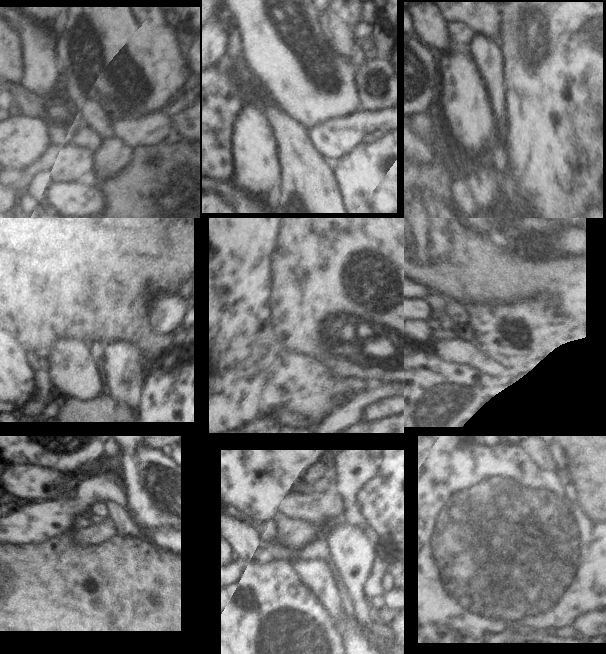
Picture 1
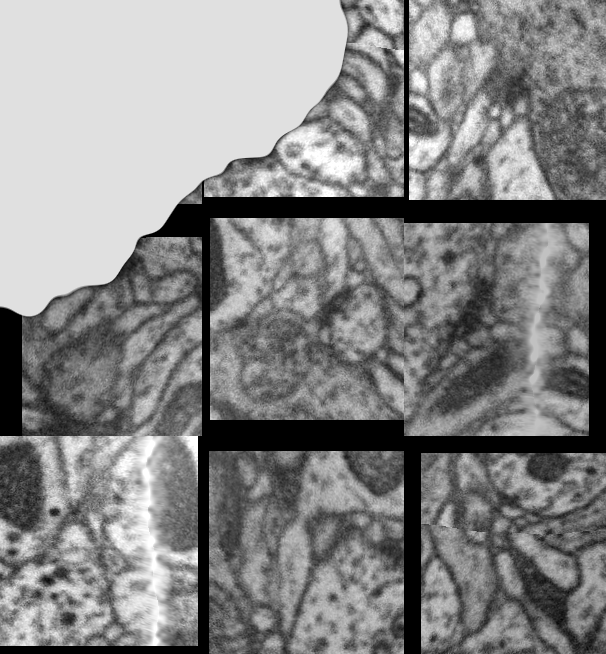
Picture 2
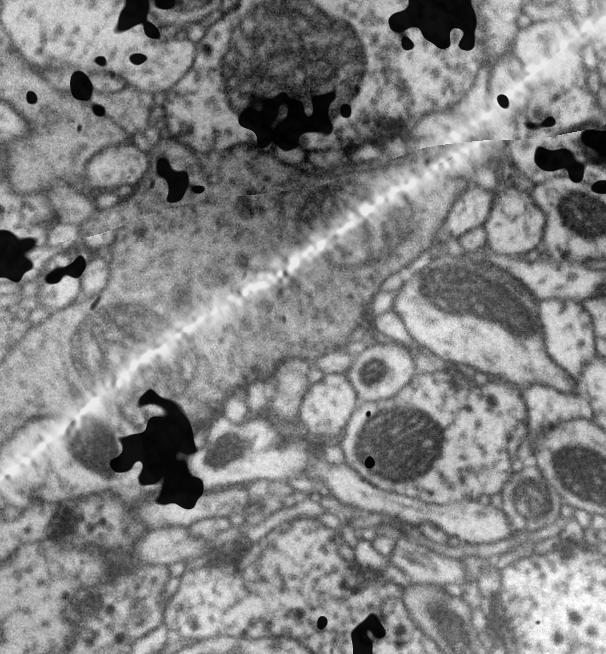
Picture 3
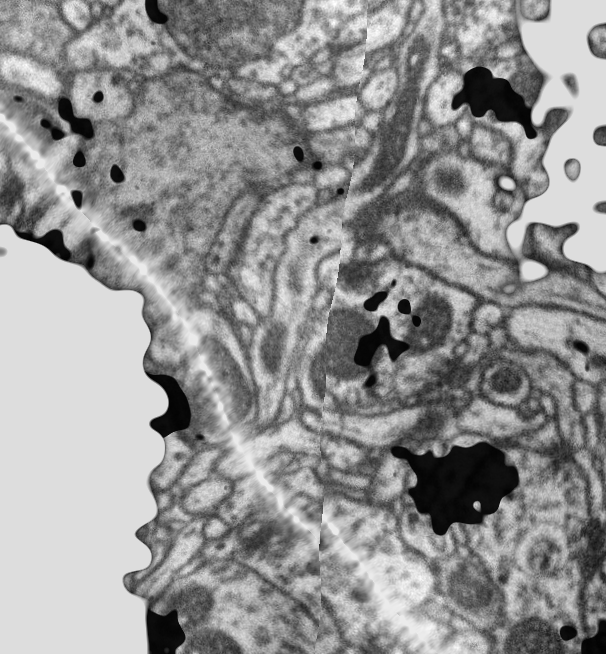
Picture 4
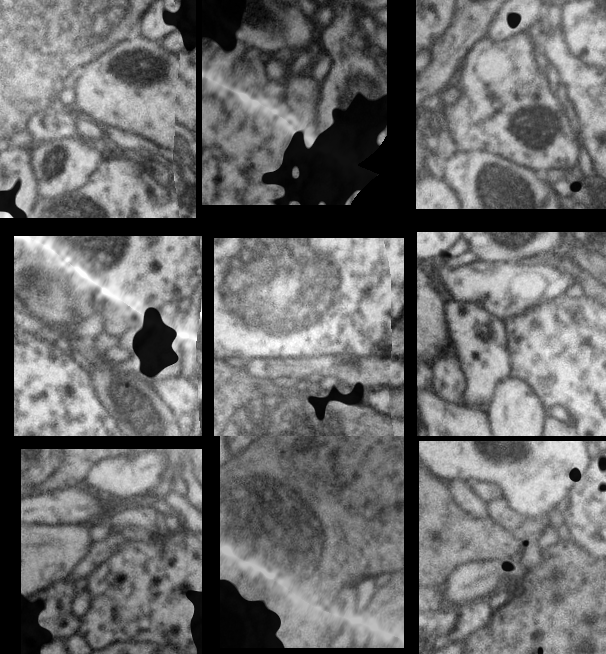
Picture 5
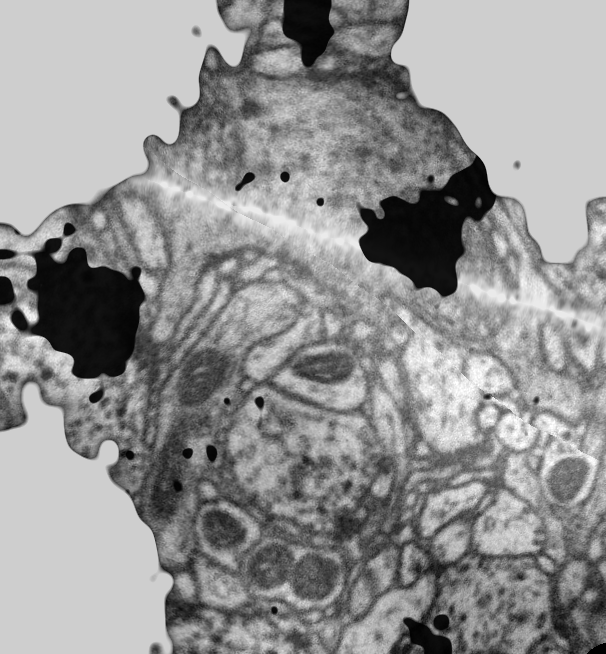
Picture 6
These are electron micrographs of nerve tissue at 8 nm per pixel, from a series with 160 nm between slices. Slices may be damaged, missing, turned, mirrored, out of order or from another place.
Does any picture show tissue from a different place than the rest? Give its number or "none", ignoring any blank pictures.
none

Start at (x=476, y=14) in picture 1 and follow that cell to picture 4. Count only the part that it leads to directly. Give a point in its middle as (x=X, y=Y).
(x=208, y=496)

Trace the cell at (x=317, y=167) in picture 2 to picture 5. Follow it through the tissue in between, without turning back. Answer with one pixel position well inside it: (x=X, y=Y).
(x=508, y=290)

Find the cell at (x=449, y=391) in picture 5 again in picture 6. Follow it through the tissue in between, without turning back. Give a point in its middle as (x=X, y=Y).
(x=439, y=510)

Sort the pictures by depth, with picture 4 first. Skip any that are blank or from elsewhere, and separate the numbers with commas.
4, 1, 3, 5, 6, 2

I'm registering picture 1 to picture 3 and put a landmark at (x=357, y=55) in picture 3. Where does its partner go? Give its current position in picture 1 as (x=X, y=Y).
(x=449, y=516)

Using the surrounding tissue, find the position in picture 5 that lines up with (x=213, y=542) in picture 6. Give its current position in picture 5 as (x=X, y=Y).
(x=165, y=380)

